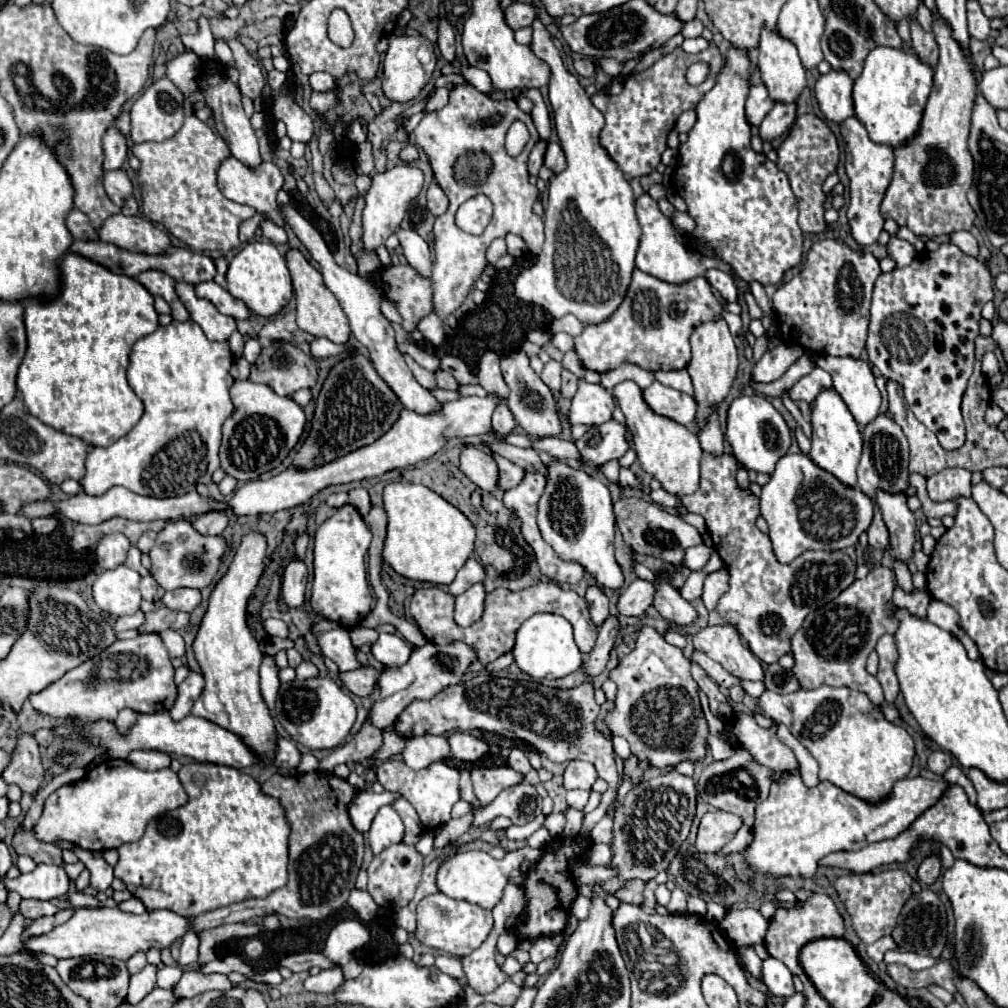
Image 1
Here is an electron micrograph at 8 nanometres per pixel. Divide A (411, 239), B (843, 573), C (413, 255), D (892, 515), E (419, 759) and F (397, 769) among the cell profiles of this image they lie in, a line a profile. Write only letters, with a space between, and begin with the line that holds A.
A C
B
D
E
F

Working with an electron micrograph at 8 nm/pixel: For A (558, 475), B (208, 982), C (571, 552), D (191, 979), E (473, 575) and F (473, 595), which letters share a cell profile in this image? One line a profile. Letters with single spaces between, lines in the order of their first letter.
A C
B D
E
F

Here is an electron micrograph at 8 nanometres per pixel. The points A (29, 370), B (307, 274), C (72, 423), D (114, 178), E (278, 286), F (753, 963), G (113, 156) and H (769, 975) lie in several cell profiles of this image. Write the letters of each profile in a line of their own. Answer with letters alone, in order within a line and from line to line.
A C
B
D
E
F
G
H

